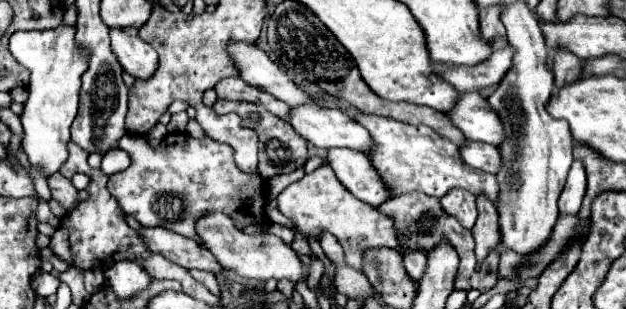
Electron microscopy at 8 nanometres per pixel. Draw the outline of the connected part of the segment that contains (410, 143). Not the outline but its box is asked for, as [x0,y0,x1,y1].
[356,112,498,200]

